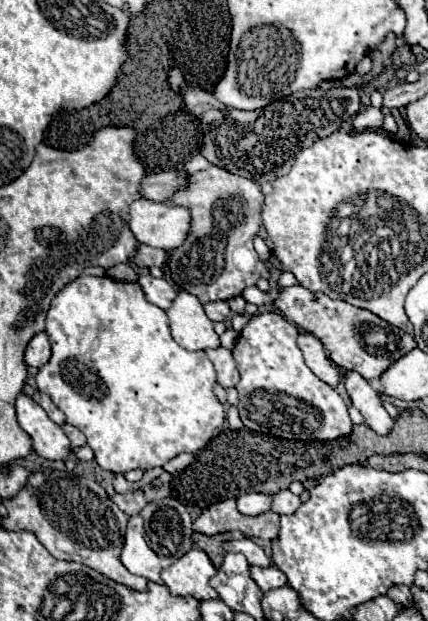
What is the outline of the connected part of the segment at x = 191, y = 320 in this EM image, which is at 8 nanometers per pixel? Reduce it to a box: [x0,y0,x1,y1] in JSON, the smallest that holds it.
[166,291,220,351]

